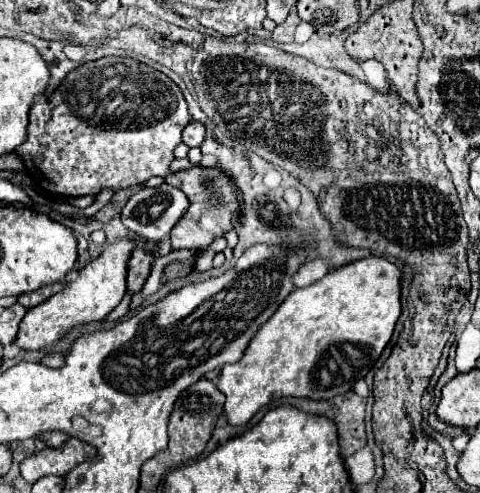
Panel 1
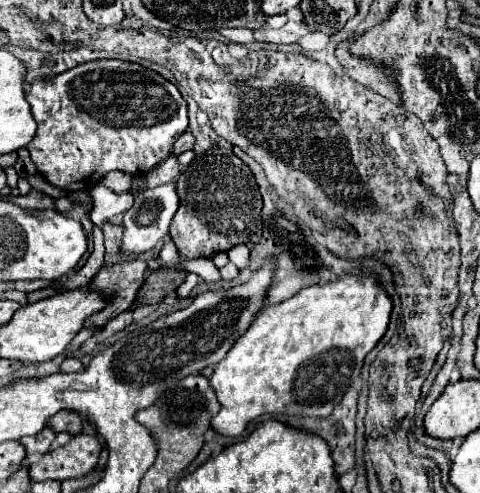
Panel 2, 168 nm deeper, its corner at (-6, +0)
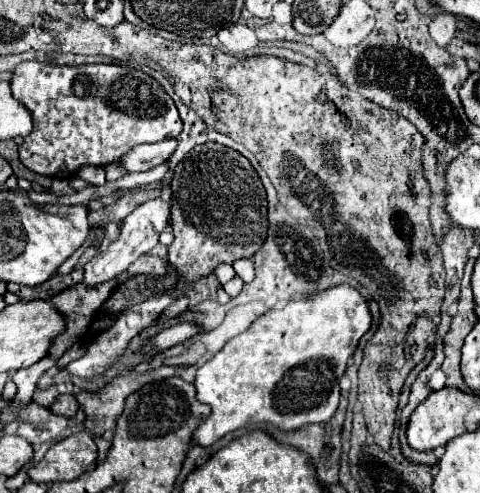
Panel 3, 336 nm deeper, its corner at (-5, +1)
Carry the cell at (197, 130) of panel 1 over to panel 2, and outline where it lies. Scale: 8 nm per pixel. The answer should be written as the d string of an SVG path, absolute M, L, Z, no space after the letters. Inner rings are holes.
M185 132L183 136L179 136L179 140L175 140L175 148L173 148L171 154L175 156L175 154L181 154L185 150L191 150L193 148L193 142L195 142L195 138L189 132Z

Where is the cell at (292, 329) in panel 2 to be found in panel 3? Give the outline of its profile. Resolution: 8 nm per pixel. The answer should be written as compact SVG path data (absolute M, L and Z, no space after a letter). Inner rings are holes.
M336 285L308 299L294 299L282 309L270 309L258 317L244 333L230 339L220 353L196 371L196 395L212 407L210 417L194 431L194 439L208 447L226 433L252 423L274 423L280 429L298 429L306 423L326 423L338 409L338 377L344 375L360 337L370 329L372 313L366 299L350 285Z

